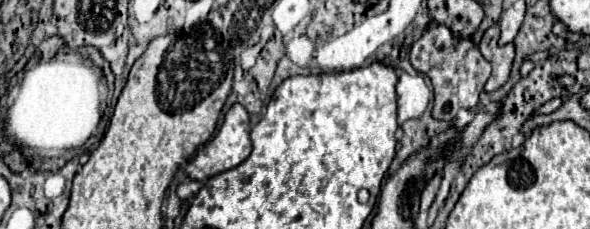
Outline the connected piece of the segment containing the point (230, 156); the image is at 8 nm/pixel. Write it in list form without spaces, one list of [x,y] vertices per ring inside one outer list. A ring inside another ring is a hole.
[[[234,104],[226,116],[224,116],[224,122],[220,126],[220,130],[196,152],[196,156],[188,162],[186,166],[186,174],[192,178],[192,180],[208,180],[210,176],[216,176],[220,172],[226,172],[226,170],[232,170],[236,166],[240,166],[252,152],[252,142],[250,142],[250,116],[248,112],[244,114],[242,110],[246,110],[244,106],[240,104]]]

